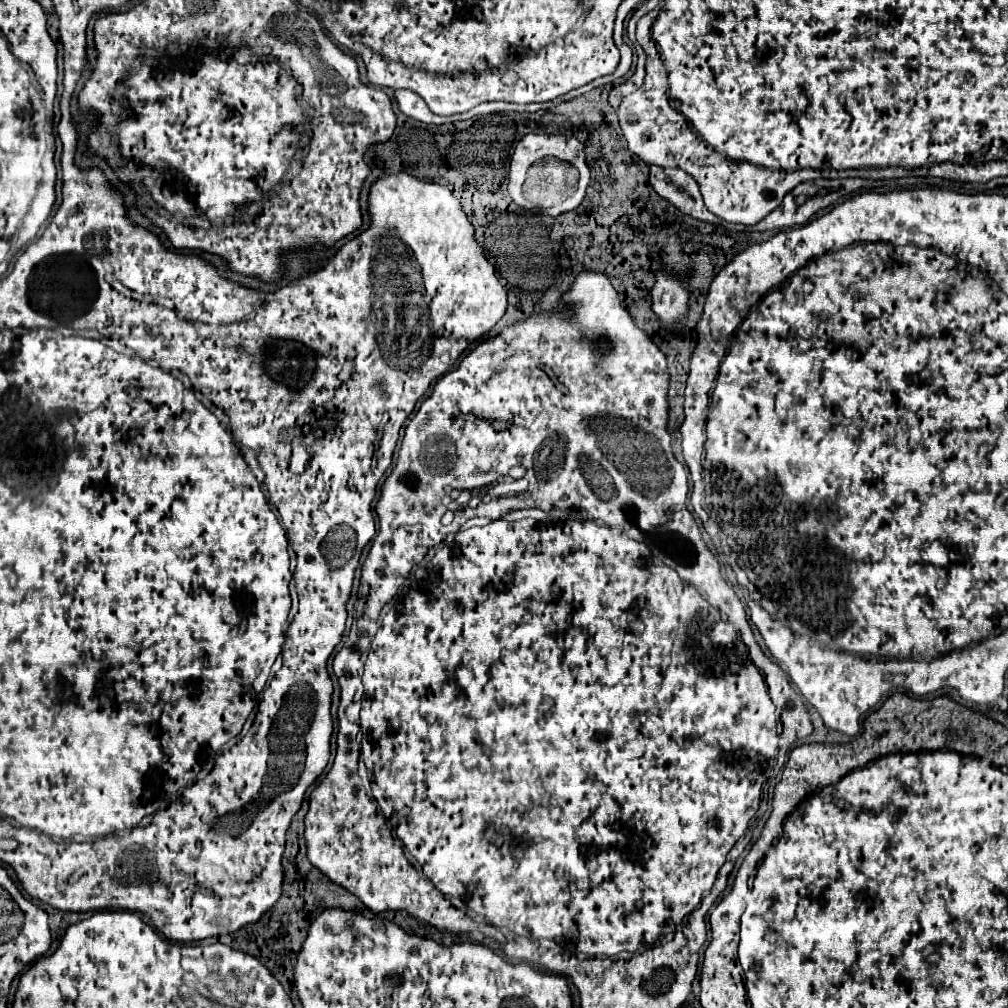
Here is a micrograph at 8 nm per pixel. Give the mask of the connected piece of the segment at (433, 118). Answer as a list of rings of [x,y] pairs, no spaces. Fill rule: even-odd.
[[[395,90],[395,98],[399,102],[399,110],[405,114],[405,116],[411,116],[419,122],[425,122],[425,124],[447,124],[449,118],[457,118],[459,114],[455,116],[437,116],[429,110],[429,106],[423,102],[423,98],[411,90]]]

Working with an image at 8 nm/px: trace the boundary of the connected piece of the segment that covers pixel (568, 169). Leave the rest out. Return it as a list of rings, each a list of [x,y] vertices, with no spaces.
[[[527,134],[519,140],[509,166],[509,196],[523,210],[539,210],[543,216],[559,216],[575,210],[585,198],[589,166],[583,144],[563,134]]]

